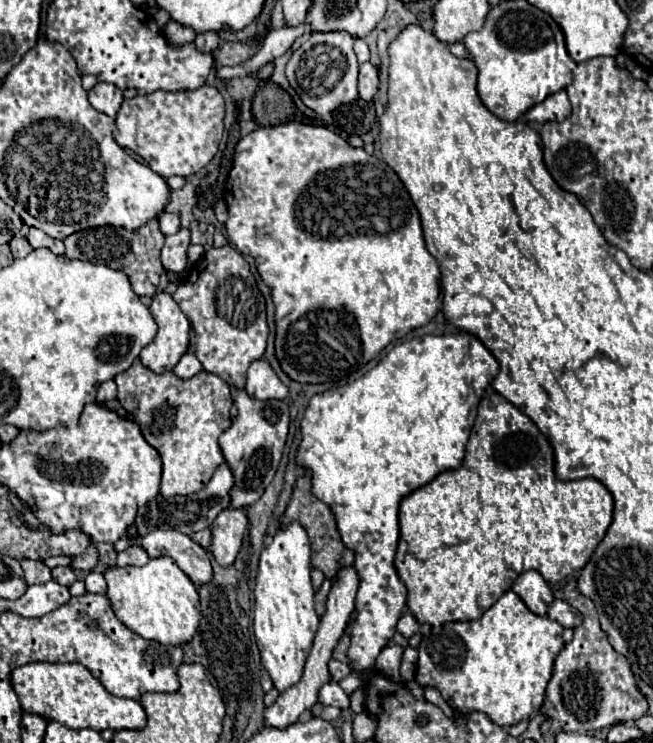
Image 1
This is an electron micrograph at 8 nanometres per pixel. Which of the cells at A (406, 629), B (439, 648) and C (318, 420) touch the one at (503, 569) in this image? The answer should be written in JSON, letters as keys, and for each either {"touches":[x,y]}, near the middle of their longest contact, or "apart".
{"A":{"touches":[414,618]},"B":{"touches":[474,618]},"C":{"touches":[415,490]}}

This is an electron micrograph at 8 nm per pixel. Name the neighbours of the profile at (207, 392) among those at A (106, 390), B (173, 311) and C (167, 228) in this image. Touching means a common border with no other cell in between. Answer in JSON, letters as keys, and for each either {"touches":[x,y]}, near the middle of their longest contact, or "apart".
{"A":{"touches":[116,388]},"B":{"touches":[151,369]},"C":"apart"}

